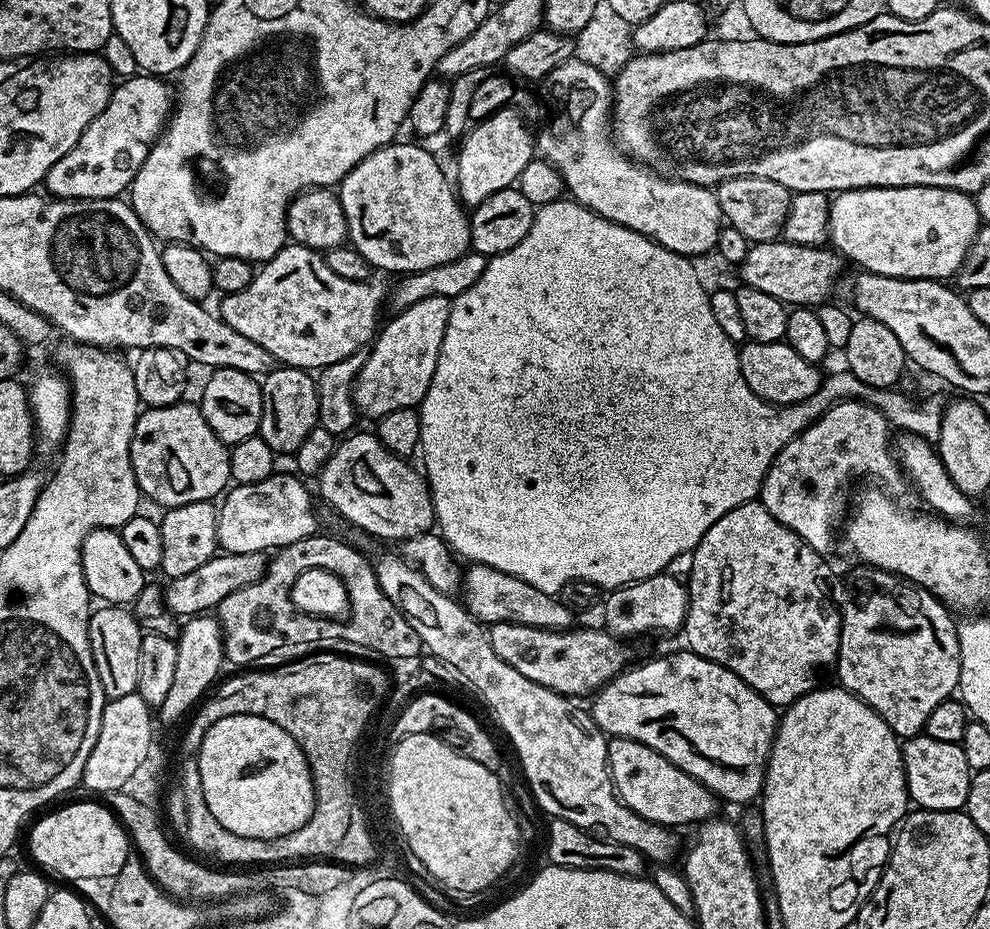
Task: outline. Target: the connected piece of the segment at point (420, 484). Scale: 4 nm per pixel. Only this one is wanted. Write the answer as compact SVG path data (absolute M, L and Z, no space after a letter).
M371 431L359 432L341 439L320 471L318 483L325 502L354 527L380 540L401 542L431 533L436 511L427 479L417 469L416 473L405 457L386 450L379 436Z

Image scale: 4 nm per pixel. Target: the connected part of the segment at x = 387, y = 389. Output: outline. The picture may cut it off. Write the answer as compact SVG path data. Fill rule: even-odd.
M441 296L422 298L422 302L414 302L414 306L395 313L393 320L379 329L352 392L361 417L379 418L390 414L390 410L416 408L424 401L426 390L434 380L451 309L452 301Z

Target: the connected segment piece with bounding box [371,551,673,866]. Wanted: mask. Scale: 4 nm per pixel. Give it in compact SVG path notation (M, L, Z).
M380 552L371 557L382 594L386 594L386 598L390 598L390 602L407 616L421 645L431 655L462 670L465 681L476 687L485 706L496 715L501 730L508 735L524 767L524 776L537 806L549 812L549 817L622 842L622 846L634 846L634 850L644 855L645 861L657 860L657 865L667 865L672 856L673 829L642 818L617 796L608 770L609 737L591 719L580 717L575 699L538 682L530 682L526 674L518 674L514 666L502 662L502 658L494 654L494 646L490 646L485 625L475 620L459 599L447 592L439 592L418 567L392 552Z

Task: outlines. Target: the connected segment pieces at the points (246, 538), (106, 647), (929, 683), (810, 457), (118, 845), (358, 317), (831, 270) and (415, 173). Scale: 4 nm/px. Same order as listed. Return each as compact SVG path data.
M273 473L262 482L233 485L217 509L217 545L225 553L279 550L305 540L318 531L312 498L297 475Z
M103 605L89 615L88 637L95 669L98 670L105 697L116 699L137 691L141 674L141 640L143 629L131 611L119 605Z
M884 572L876 576L876 592L868 592L860 604L852 604L852 608L842 608L840 618L840 653L836 655L834 672L840 675L839 687L854 693L860 700L865 700L890 726L897 738L919 736L923 733L926 720L930 718L929 705L949 699L960 686L960 647L956 633L957 621L952 621L953 613L941 604L932 593L925 588L916 591L916 616L904 616L900 624L908 628L904 636L888 636L888 632L880 632L884 628L884 604L892 608L892 596L888 596L888 580L884 580Z
M839 400L828 407L818 419L808 428L803 428L774 458L766 478L760 484L761 504L774 514L782 526L794 530L806 546L810 546L815 552L828 554L832 543L837 543L838 529L846 519L846 513L850 508L850 496L848 500L848 487L855 480L863 476L877 476L880 480L896 480L901 478L902 469L894 455L893 437L888 437L890 425L887 418L874 406L863 404L860 400Z
M68 804L49 816L44 816L28 836L28 848L45 873L57 872L64 880L101 880L107 882L119 874L130 855L130 841L123 824L111 808L100 804Z
M291 242L285 243L282 250L278 250L278 254L274 254L272 260L263 261L264 268L255 273L247 286L240 292L230 292L223 297L224 300L218 309L218 315L225 324L232 326L234 330L242 334L245 338L250 338L251 341L258 343L263 349L268 350L276 362L289 368L303 368L305 370L319 370L330 366L334 362L338 362L342 358L346 358L350 354L361 351L365 346L373 343L374 337L377 335L378 329L381 327L382 319L380 320L380 307L383 309L386 304L386 288L380 284L372 284L368 280L351 280L350 278L338 278L338 274L334 274L334 270L330 270L330 266L326 266L323 255L316 252L312 248L307 248L301 244Z
M783 238L752 244L746 258L738 266L745 285L763 290L789 306L819 306L836 288L836 279L844 272L845 261L839 252L828 246L811 248L791 244Z
M393 142L374 150L350 170L338 185L340 205L346 214L348 240L360 251L362 258L372 263L373 269L384 272L421 272L442 262L454 262L470 251L470 219L465 205L458 199L453 181L440 169L440 164L424 148L416 144Z

